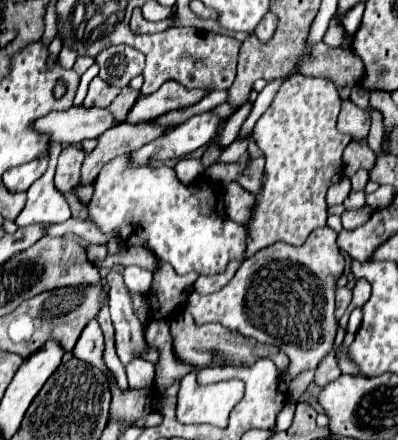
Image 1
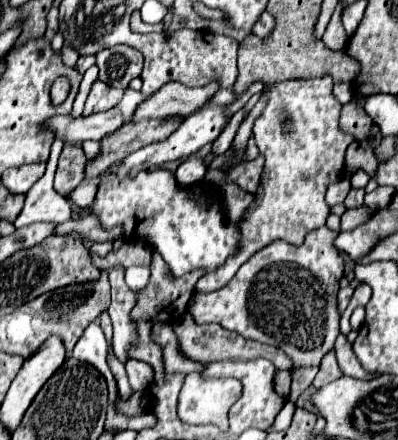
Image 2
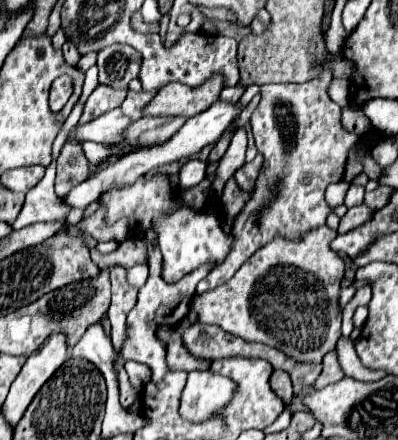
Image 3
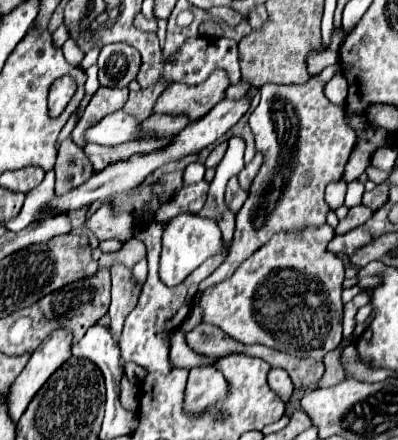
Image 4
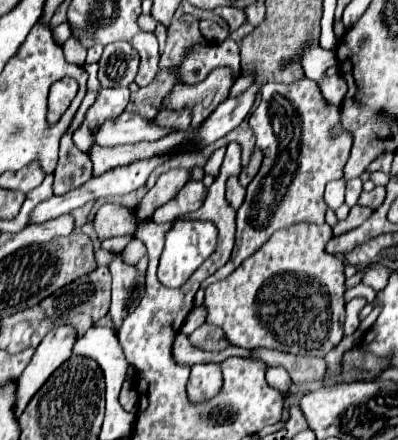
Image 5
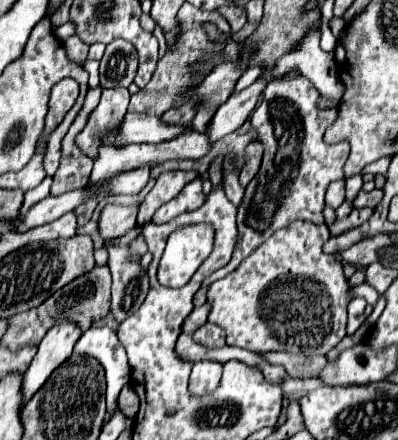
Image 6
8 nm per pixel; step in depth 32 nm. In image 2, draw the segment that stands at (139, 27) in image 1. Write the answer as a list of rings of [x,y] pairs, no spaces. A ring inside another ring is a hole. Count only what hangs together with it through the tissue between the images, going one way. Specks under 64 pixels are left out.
[[[138,10],[132,14],[130,26],[132,26],[134,32],[140,32],[140,34],[146,34],[146,32],[162,32],[162,24],[146,24],[146,22],[142,22]]]

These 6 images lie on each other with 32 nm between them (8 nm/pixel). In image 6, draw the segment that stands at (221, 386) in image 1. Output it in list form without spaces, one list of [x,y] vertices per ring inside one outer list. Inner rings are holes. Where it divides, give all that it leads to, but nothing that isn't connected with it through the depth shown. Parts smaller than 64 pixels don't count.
[[[212,360],[196,362],[190,374],[190,392],[192,394],[214,392],[216,384],[220,384],[220,376],[222,376],[220,362],[212,362]]]

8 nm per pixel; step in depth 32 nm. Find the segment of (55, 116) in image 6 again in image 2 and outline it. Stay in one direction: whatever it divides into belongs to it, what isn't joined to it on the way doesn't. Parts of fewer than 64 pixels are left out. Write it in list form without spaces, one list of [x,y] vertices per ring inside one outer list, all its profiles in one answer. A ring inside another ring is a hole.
[[[66,76],[56,78],[54,84],[52,84],[52,92],[50,92],[52,104],[54,104],[54,106],[60,106],[60,104],[68,98],[68,92],[70,92],[70,80],[68,80]]]

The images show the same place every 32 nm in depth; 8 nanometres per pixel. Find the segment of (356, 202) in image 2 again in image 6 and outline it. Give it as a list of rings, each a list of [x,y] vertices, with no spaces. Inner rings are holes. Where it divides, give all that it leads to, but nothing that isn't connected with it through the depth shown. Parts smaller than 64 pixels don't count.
[[[358,174],[358,176],[345,178],[345,183],[346,200],[352,204],[352,202],[354,202],[354,198],[356,198],[356,194],[362,190],[362,176]]]

